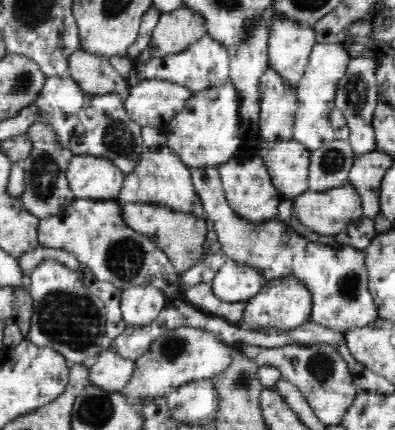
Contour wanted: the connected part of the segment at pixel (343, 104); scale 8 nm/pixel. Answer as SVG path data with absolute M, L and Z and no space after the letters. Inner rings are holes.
M357 58L351 60L348 68L336 84L335 108L341 110L350 130L348 141L355 155L365 155L376 150L372 118L379 101L378 82L375 76L374 60Z

